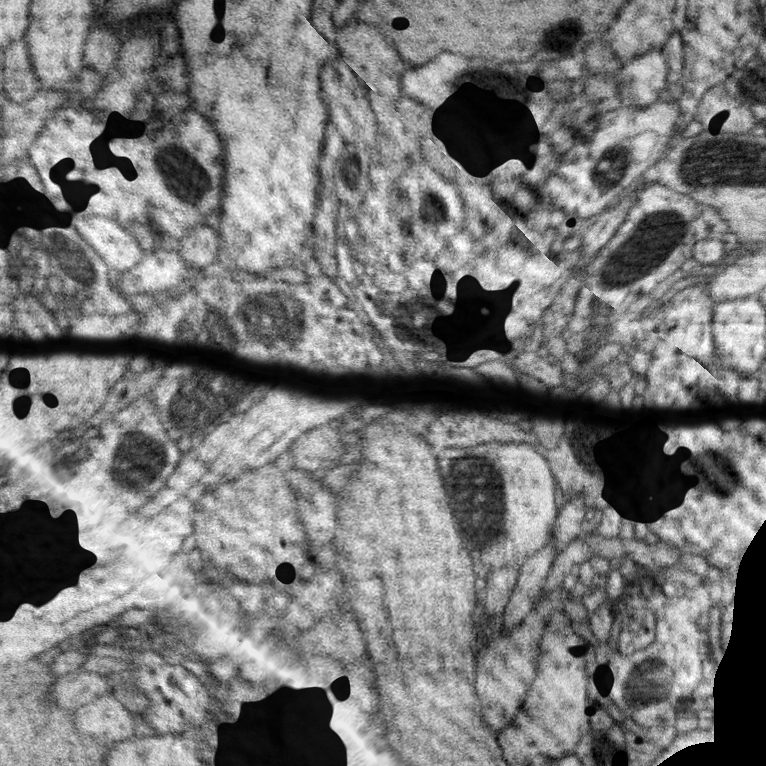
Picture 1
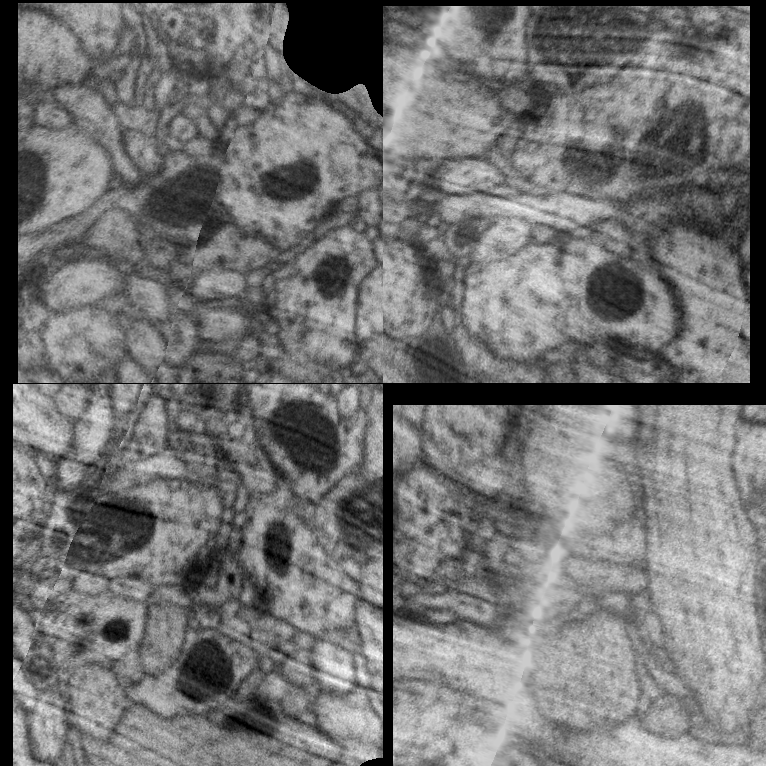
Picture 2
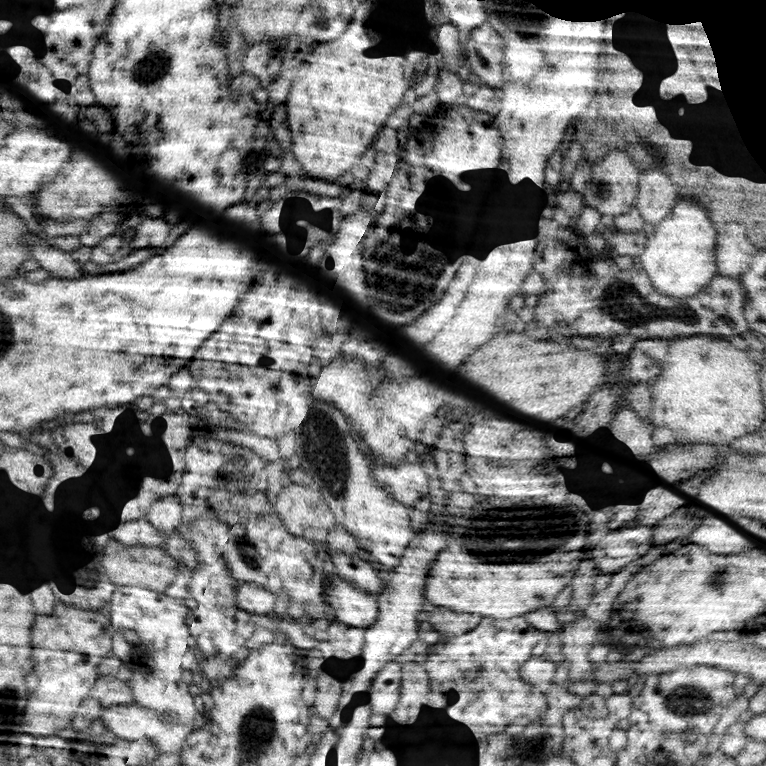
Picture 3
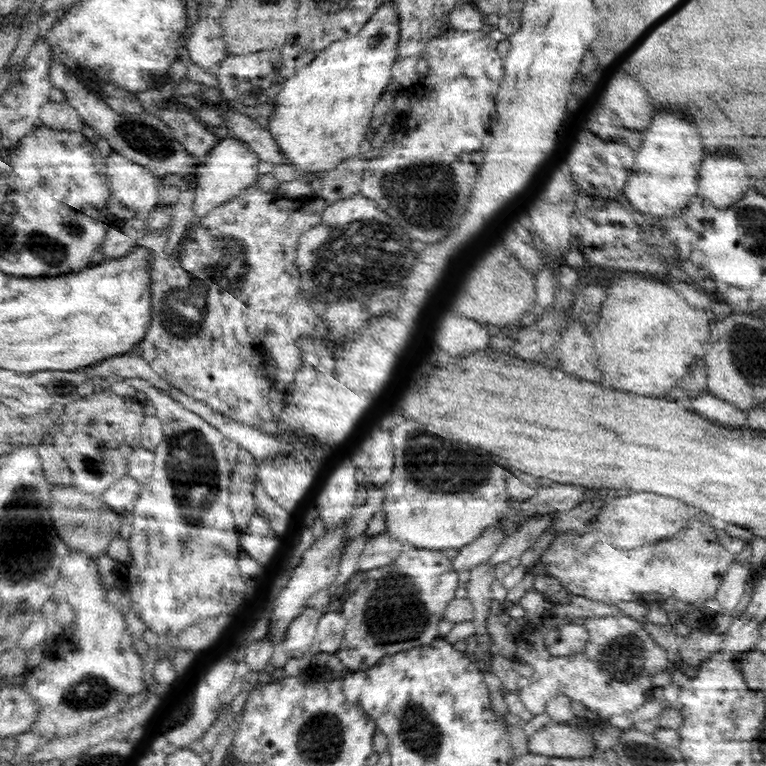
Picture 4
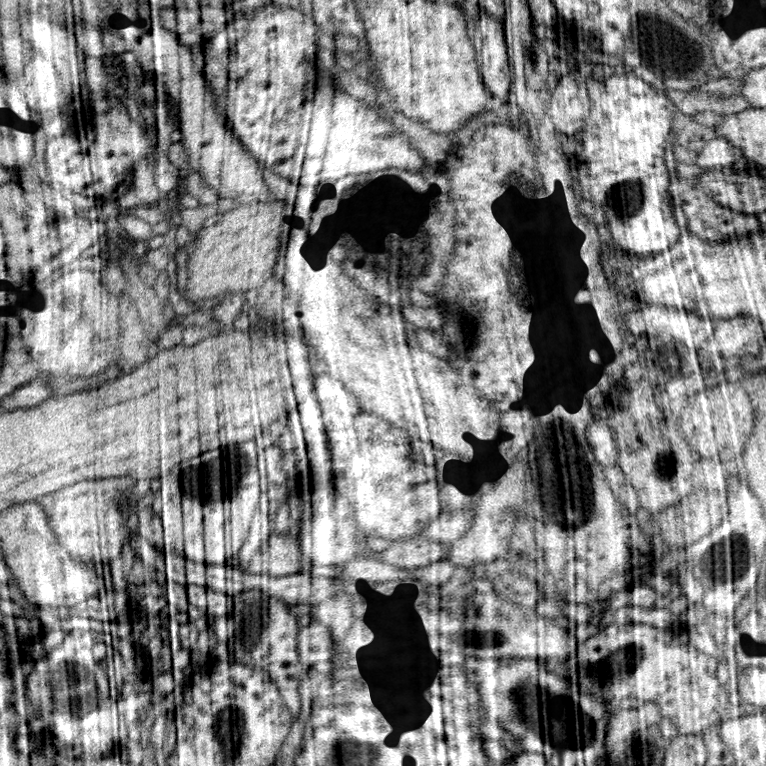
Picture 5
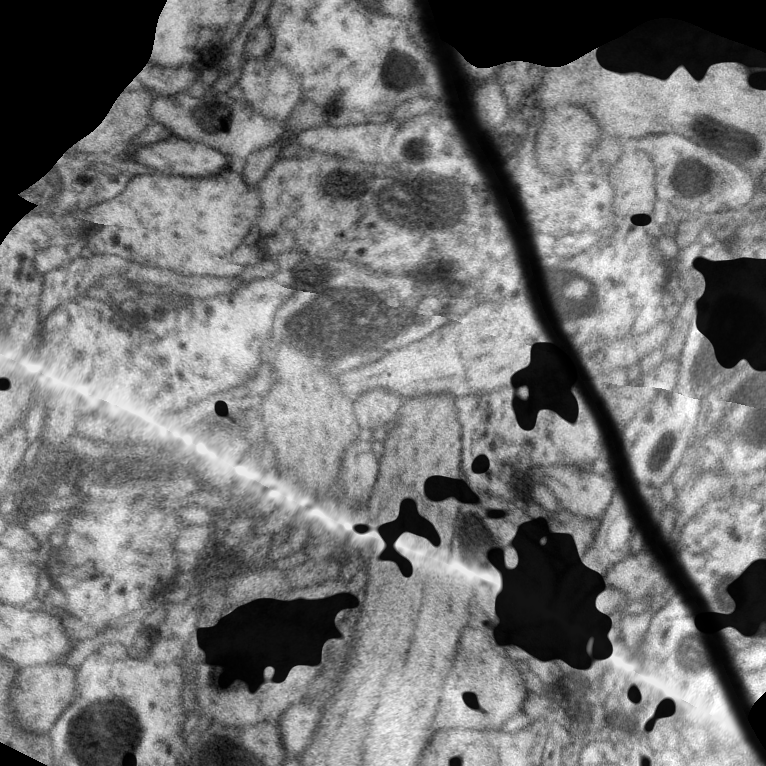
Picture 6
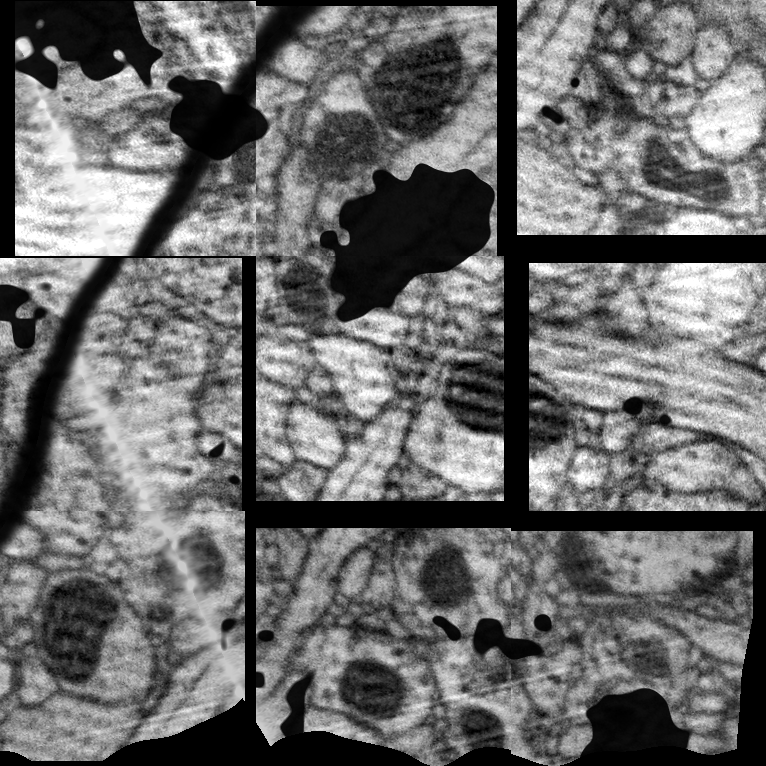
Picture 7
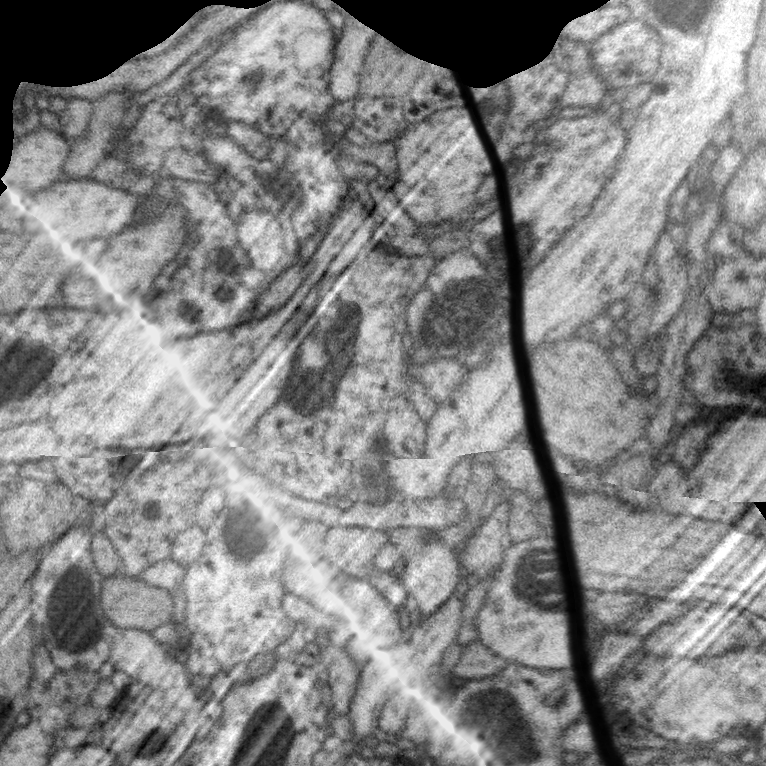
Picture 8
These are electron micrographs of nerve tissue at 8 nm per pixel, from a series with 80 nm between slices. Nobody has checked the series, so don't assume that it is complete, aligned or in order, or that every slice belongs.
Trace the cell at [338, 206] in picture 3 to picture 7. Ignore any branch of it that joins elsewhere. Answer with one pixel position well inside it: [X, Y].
[290, 58]

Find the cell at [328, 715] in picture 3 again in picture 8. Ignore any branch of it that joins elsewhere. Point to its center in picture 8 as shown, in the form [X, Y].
[343, 676]

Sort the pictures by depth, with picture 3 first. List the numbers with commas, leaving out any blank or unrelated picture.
3, 7, 8, 4, 1, 2, 5, 6

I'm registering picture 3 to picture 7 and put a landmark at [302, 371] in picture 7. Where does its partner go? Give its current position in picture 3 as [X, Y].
[324, 528]

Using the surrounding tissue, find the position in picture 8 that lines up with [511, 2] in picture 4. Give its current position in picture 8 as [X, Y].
[646, 68]

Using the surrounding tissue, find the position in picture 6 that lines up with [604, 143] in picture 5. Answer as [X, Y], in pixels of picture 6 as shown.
[329, 67]

